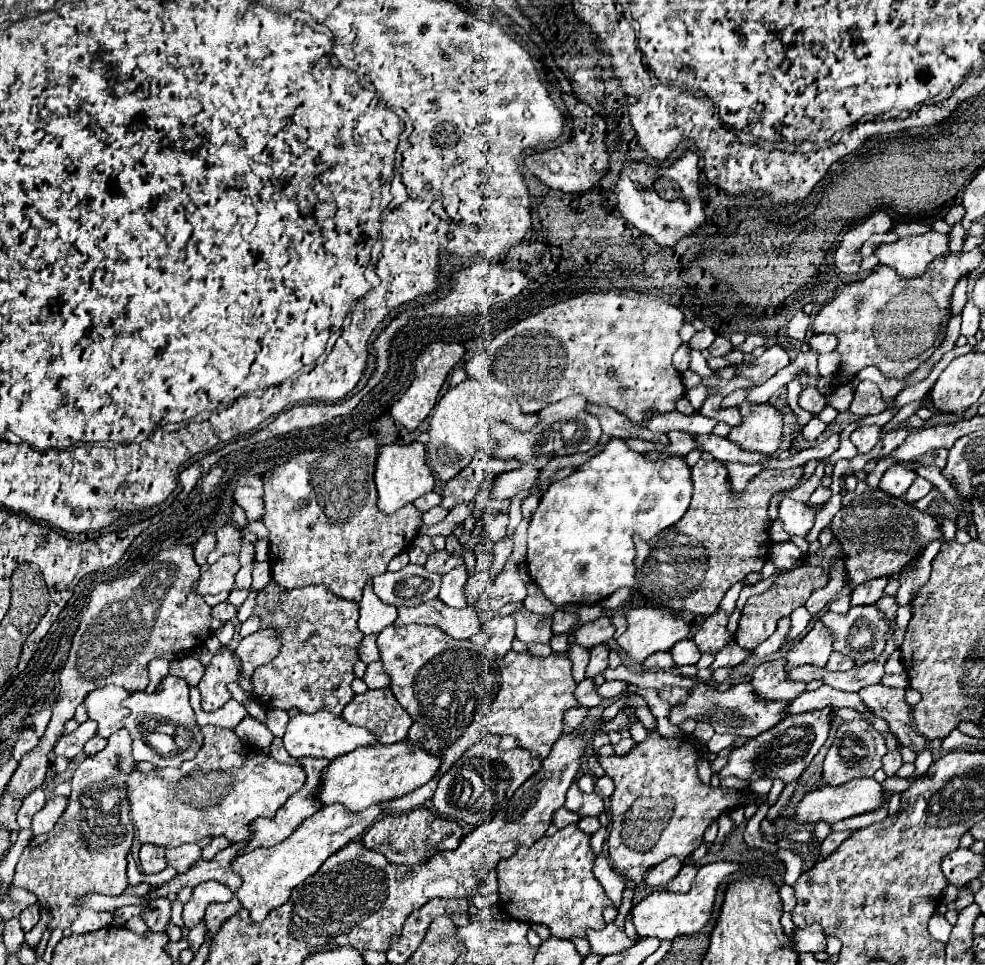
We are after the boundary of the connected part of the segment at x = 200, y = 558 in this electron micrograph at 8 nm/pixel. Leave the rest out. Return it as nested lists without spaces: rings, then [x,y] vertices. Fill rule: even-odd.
[[[203,535],[195,545],[193,545],[193,555],[195,555],[195,561],[197,565],[205,565],[207,561],[207,555],[209,551],[215,549],[215,535]]]

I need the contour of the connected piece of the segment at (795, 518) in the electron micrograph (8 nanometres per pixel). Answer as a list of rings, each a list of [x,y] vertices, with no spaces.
[[[785,497],[779,505],[779,517],[783,519],[783,529],[789,535],[807,537],[815,521],[815,511],[805,503],[797,503],[791,497]]]

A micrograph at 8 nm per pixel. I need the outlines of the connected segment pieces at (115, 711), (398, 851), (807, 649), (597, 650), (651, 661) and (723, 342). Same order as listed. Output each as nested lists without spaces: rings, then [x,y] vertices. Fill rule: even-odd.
[[[107,685],[103,689],[93,691],[87,699],[85,699],[85,707],[89,713],[89,719],[97,721],[99,729],[97,733],[101,737],[109,737],[115,731],[123,729],[123,717],[129,715],[129,709],[123,707],[123,701],[129,697],[131,693],[117,687],[117,685]]]
[[[419,807],[407,813],[397,813],[397,815],[385,815],[377,823],[373,823],[365,835],[363,835],[363,845],[371,851],[377,851],[387,857],[387,861],[395,865],[419,865],[427,861],[429,857],[441,853],[441,851],[453,851],[461,843],[461,827],[455,821],[443,819],[439,815],[433,815],[429,809]]]
[[[817,621],[815,627],[787,651],[787,669],[799,667],[799,665],[815,665],[825,667],[829,655],[833,651],[833,641],[829,629]]]
[[[597,645],[597,647],[593,647],[593,649],[591,649],[591,659],[589,659],[585,677],[595,677],[595,675],[603,673],[603,671],[609,667],[607,655],[609,655],[607,645]]]
[[[655,653],[653,657],[647,657],[643,661],[643,669],[655,669],[655,671],[665,669],[665,671],[669,671],[673,667],[675,667],[675,663],[673,663],[671,653]]]
[[[719,335],[719,337],[715,339],[715,343],[711,345],[711,349],[709,349],[709,351],[711,351],[711,355],[713,355],[713,357],[723,357],[723,355],[725,355],[725,353],[729,353],[731,349],[733,349],[733,347],[731,347],[729,339],[725,339],[725,337],[721,337],[721,335]]]

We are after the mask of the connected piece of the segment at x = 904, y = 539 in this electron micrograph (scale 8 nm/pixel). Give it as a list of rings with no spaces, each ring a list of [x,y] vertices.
[[[857,481],[855,491],[843,493],[841,509],[833,517],[833,535],[845,553],[847,583],[855,589],[859,583],[883,575],[901,573],[901,569],[917,557],[917,553],[935,539],[943,539],[937,521],[903,499],[895,499],[881,489],[871,489],[865,481]]]

